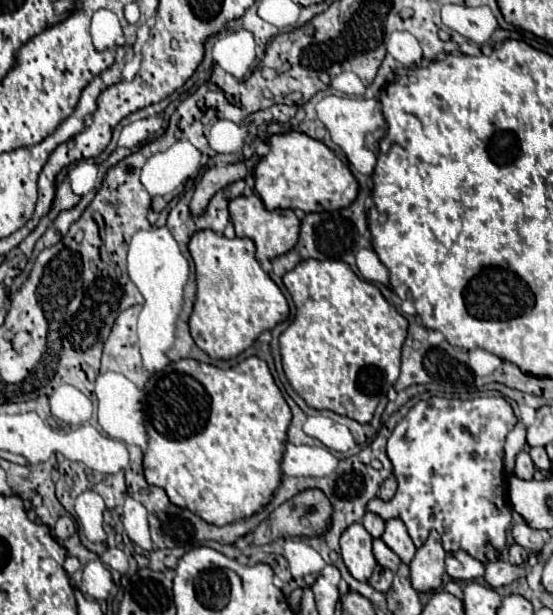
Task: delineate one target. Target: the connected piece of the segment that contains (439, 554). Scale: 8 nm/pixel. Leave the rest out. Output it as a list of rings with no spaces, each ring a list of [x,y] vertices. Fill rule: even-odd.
[[[430,531],[426,543],[416,551],[414,559],[410,561],[410,577],[412,587],[416,591],[432,591],[442,585],[442,575],[446,571],[444,565],[446,551],[440,541],[438,531]]]

